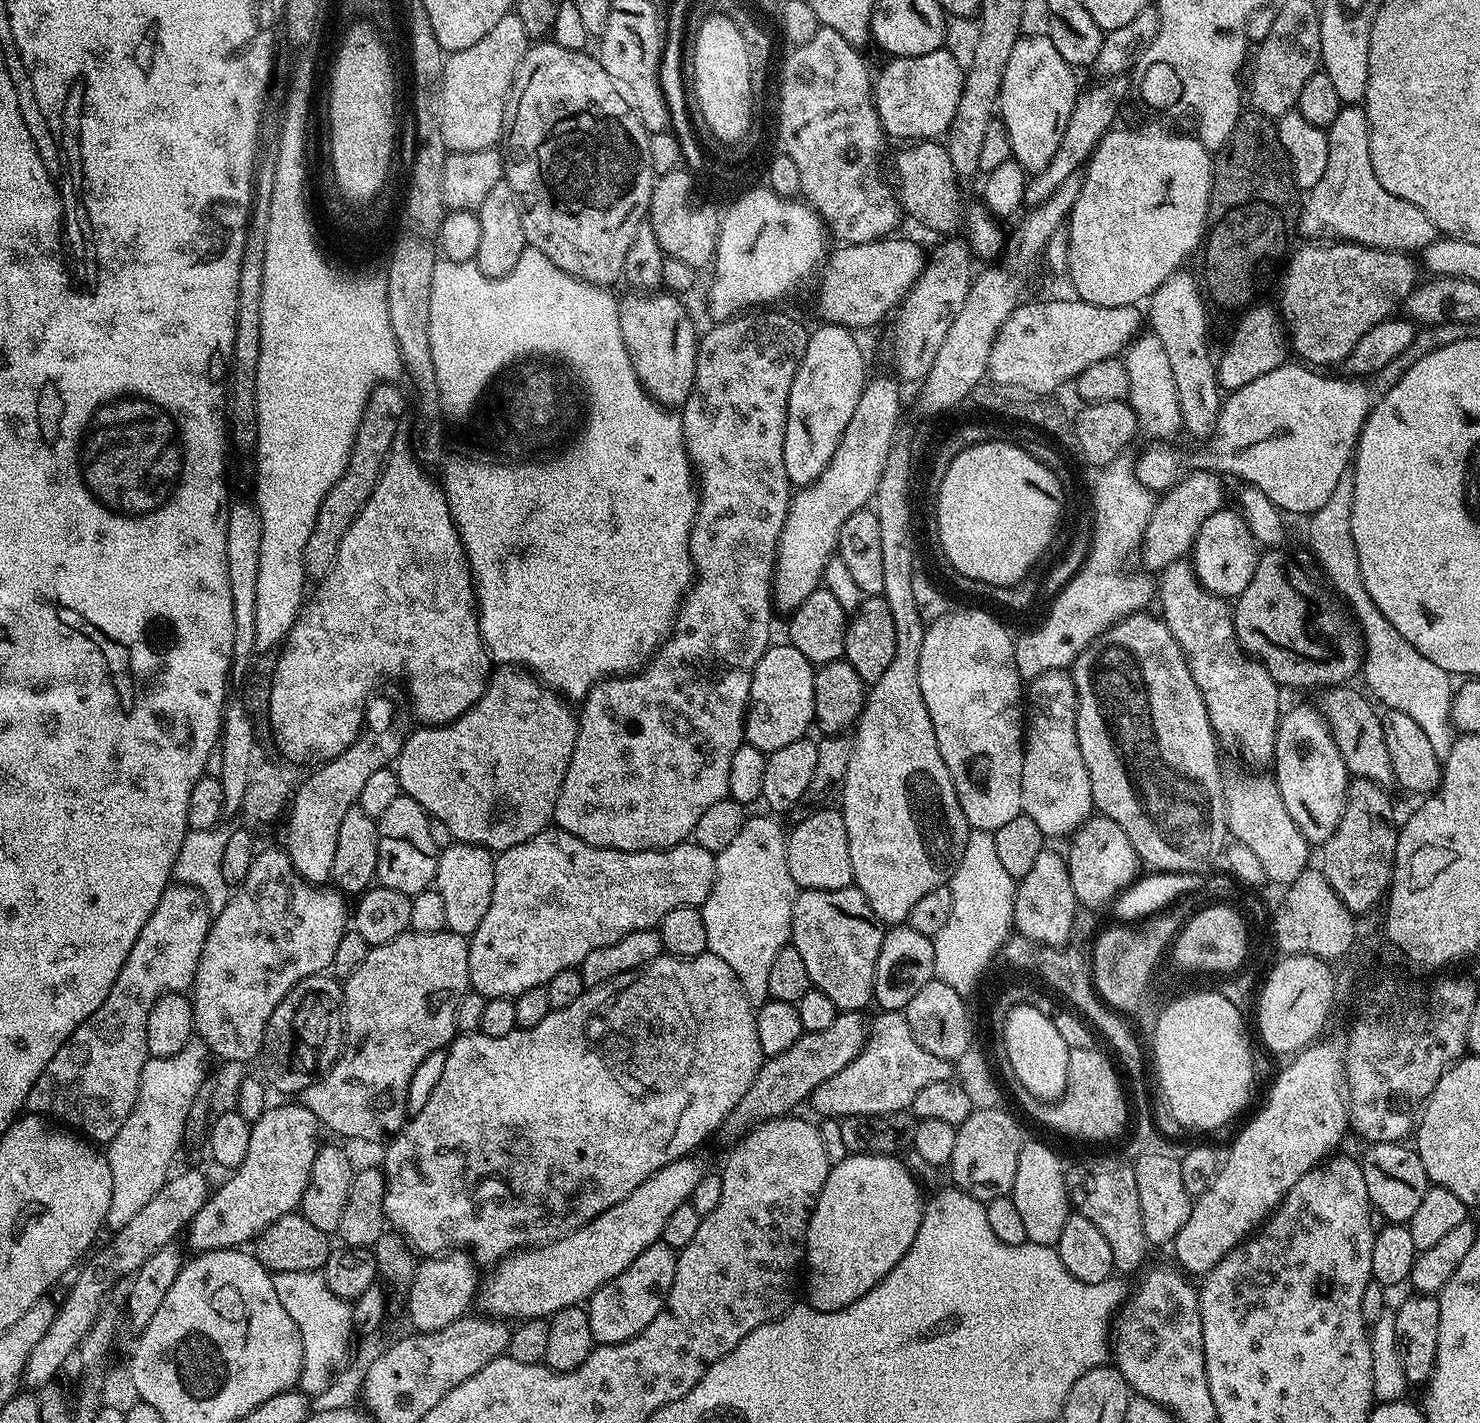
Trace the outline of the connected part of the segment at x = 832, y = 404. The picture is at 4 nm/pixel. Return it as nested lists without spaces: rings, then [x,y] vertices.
[[[827,322],[819,325],[817,332],[813,331],[808,338],[806,354],[802,362],[796,365],[794,382],[790,386],[788,413],[786,414],[786,430],[784,431],[784,457],[786,458],[786,474],[793,485],[812,484],[826,470],[834,450],[838,450],[838,442],[850,423],[854,409],[862,398],[862,390],[866,383],[864,376],[864,352],[855,340],[853,333],[840,324]]]

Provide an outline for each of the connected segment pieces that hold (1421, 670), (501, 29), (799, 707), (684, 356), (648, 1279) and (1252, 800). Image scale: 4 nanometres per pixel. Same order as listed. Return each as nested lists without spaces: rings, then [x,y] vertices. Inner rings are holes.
[[[1347,470],[1338,479],[1337,486],[1331,491],[1330,498],[1323,503],[1322,508],[1307,517],[1308,544],[1324,571],[1323,579],[1336,587],[1341,596],[1339,599],[1350,609],[1358,625],[1364,646],[1362,677],[1364,676],[1365,682],[1368,683],[1367,691],[1381,705],[1384,703],[1385,709],[1402,710],[1402,714],[1414,718],[1414,722],[1422,726],[1430,746],[1434,746],[1434,754],[1446,758],[1454,743],[1454,729],[1450,719],[1453,677],[1446,670],[1442,670],[1442,666],[1434,666],[1430,658],[1418,654],[1418,650],[1414,650],[1414,646],[1410,646],[1410,642],[1406,642],[1406,638],[1402,638],[1402,634],[1394,630],[1390,618],[1386,618],[1386,614],[1378,610],[1374,598],[1370,598],[1370,590],[1366,590],[1366,582],[1362,582],[1362,566],[1358,566],[1358,550],[1354,546],[1354,534],[1350,530],[1353,506],[1354,478],[1352,472]]]
[[[510,11],[474,46],[451,53],[444,62],[440,129],[449,152],[497,147],[504,135],[504,106],[530,39],[515,11]]]
[[[791,642],[784,644],[773,643],[756,664],[756,669],[750,682],[750,694],[748,695],[748,710],[744,721],[744,734],[747,743],[753,744],[758,750],[770,753],[774,750],[782,750],[782,746],[790,746],[790,742],[798,742],[809,735],[808,727],[813,727],[816,719],[816,672],[814,665],[808,661],[806,654],[798,650]]]
[[[628,294],[625,300],[619,301],[622,342],[626,346],[626,354],[630,354],[634,374],[652,400],[668,410],[683,409],[694,386],[696,369],[698,331],[696,332],[695,326],[692,325],[691,318],[684,313],[684,304],[680,300],[683,299],[672,294]]]
[[[657,1242],[646,1246],[622,1274],[618,1274],[610,1282],[606,1282],[587,1301],[588,1317],[593,1341],[601,1344],[621,1344],[634,1338],[664,1308],[666,1298],[670,1294],[670,1286],[674,1286],[674,1270],[676,1269],[677,1249]]]
[[[1248,776],[1226,792],[1228,809],[1228,831],[1231,839],[1238,844],[1250,846],[1258,862],[1262,862],[1265,877],[1269,881],[1287,886],[1293,884],[1309,867],[1308,848],[1310,841],[1298,830],[1286,802],[1282,802],[1280,788],[1271,779]]]

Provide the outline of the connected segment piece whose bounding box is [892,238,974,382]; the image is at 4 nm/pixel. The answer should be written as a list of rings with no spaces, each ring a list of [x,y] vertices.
[[[956,238],[945,239],[948,240],[945,244],[938,245],[933,252],[930,252],[924,271],[916,280],[915,286],[908,291],[907,296],[898,305],[900,317],[892,324],[892,368],[904,380],[923,381],[930,366],[934,366],[934,358],[938,358],[938,346],[942,346],[942,338],[946,338],[946,330],[950,330],[950,322],[954,322],[958,310],[962,310],[968,287],[973,282],[974,272],[968,269],[970,249],[967,243],[960,241],[959,244],[958,241],[952,239]]]

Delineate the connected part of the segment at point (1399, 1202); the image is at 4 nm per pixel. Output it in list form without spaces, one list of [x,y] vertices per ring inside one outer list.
[[[1407,1143],[1399,1144],[1374,1144],[1365,1147],[1364,1156],[1360,1160],[1362,1178],[1366,1178],[1366,1194],[1373,1208],[1377,1208],[1385,1215],[1388,1222],[1393,1224],[1407,1225],[1410,1218],[1414,1218],[1414,1210],[1418,1210],[1418,1205],[1422,1203],[1422,1198],[1426,1198],[1430,1187],[1430,1181],[1426,1174],[1426,1166],[1422,1166],[1422,1158],[1418,1158],[1415,1147]]]

